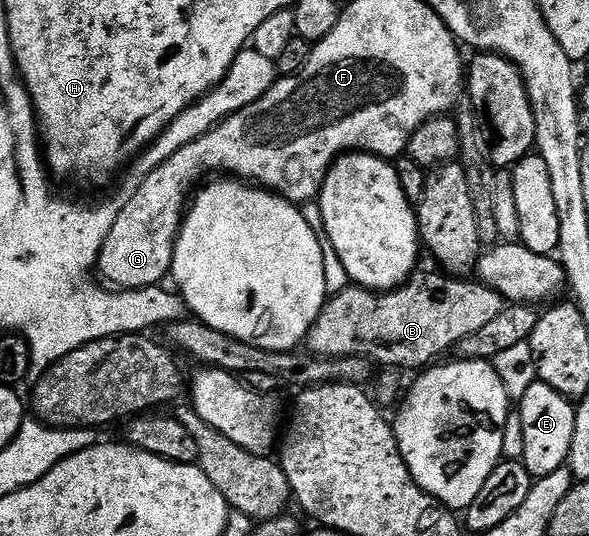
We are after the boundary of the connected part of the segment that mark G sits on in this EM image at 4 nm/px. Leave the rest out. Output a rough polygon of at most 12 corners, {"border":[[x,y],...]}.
{"border":[[162,165],[119,208],[96,266],[146,291],[174,264],[184,220]]}

